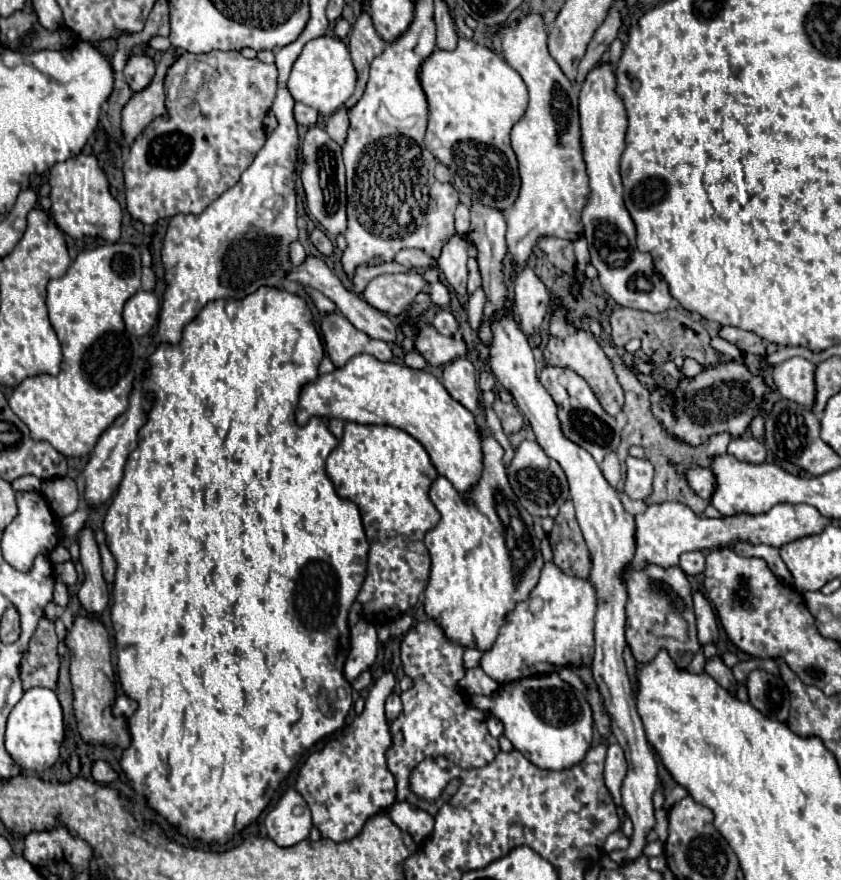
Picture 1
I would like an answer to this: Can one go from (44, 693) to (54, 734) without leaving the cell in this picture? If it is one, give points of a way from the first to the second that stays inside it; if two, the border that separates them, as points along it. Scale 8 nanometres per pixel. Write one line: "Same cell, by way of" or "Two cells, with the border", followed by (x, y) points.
Same cell, by way of (56, 728)

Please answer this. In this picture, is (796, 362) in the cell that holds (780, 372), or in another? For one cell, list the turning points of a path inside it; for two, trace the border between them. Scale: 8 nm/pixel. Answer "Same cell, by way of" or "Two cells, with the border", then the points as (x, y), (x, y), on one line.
Same cell, by way of (782, 371)

